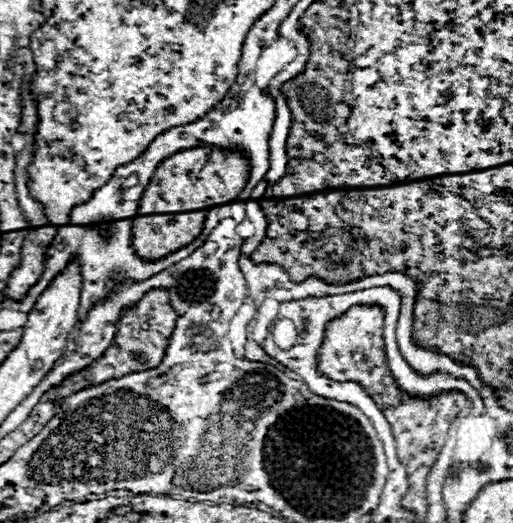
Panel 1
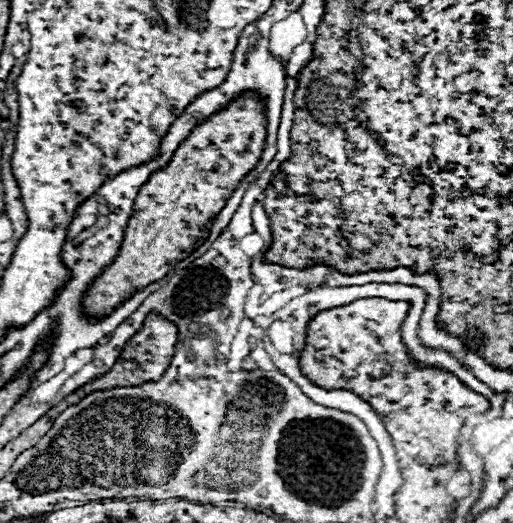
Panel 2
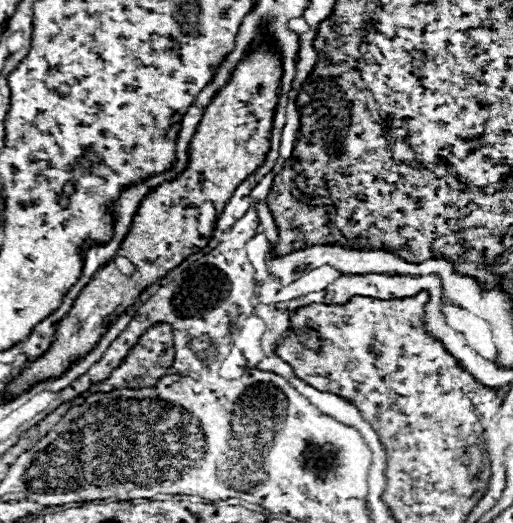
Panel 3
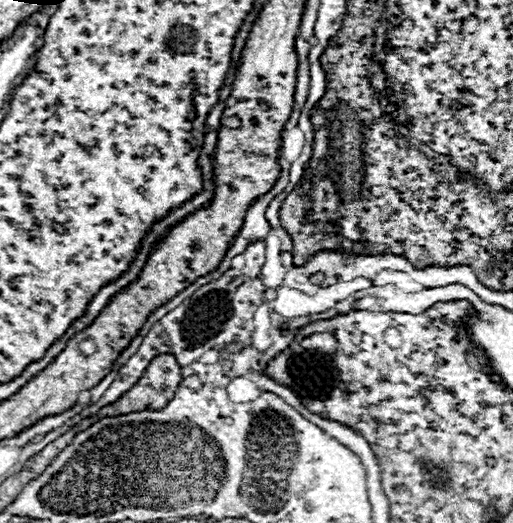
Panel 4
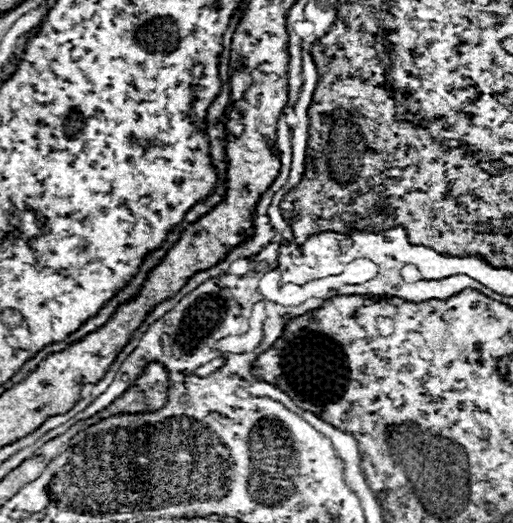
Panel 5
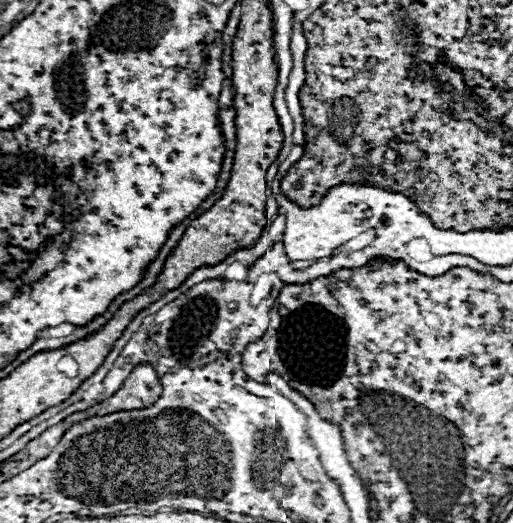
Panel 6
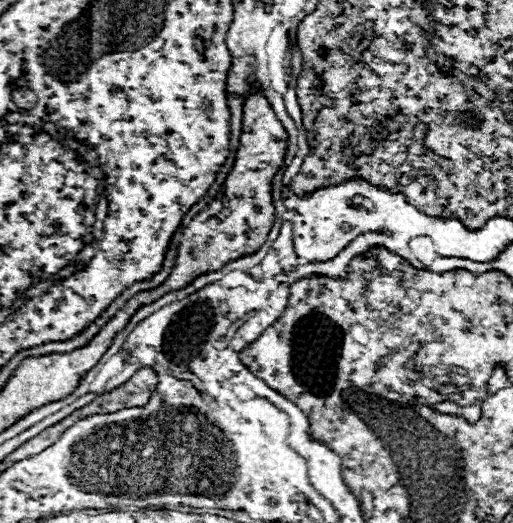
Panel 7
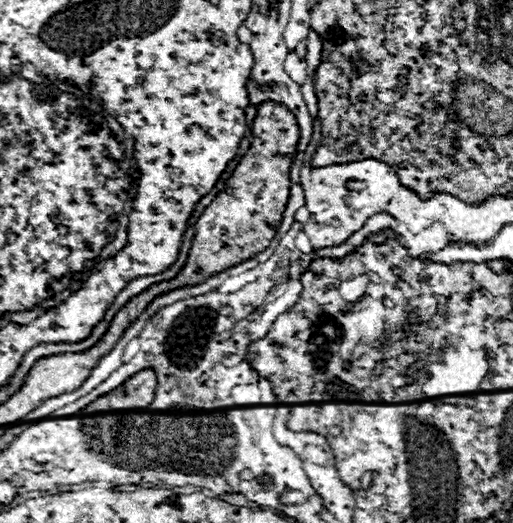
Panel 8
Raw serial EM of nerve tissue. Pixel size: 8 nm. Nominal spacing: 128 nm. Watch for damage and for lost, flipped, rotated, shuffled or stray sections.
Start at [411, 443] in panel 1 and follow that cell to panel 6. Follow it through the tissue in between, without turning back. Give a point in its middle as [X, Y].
[502, 370]

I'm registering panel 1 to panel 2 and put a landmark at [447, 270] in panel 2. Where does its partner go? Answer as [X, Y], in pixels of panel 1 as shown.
[445, 261]

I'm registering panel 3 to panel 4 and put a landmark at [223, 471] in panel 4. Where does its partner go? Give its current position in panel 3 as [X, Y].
[213, 451]

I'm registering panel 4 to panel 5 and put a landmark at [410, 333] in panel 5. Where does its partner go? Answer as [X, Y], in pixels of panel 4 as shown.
[413, 339]

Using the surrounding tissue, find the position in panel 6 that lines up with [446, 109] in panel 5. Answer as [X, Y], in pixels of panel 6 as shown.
[443, 89]

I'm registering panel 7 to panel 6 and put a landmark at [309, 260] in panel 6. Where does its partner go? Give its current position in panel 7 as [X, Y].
[310, 267]

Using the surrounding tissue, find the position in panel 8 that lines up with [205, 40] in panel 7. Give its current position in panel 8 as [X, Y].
[218, 29]

